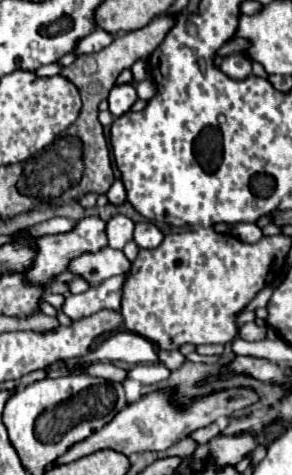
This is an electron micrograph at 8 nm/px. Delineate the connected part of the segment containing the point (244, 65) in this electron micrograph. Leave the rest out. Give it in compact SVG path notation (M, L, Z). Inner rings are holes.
M238 53L238 55L226 57L226 59L222 61L220 69L222 69L228 77L232 77L232 79L246 79L246 77L252 73L252 63L250 63L250 59L248 59L246 55Z

